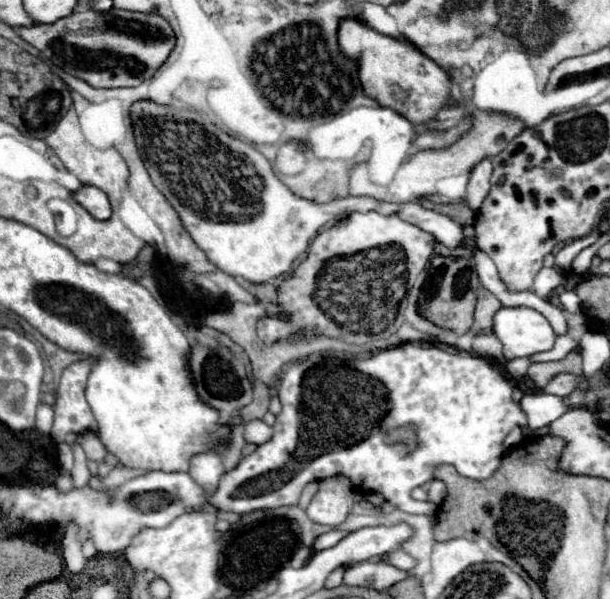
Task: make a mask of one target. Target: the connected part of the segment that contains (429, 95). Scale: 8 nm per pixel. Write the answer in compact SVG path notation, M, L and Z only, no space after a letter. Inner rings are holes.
M343 20L339 26L339 48L347 58L355 58L359 62L363 92L377 100L381 106L403 114L411 124L427 124L435 120L437 112L453 102L453 82L447 72L441 70L431 58L421 54L413 44L405 44L403 40L379 34L359 20ZM395 86L407 94L403 100L395 98Z

